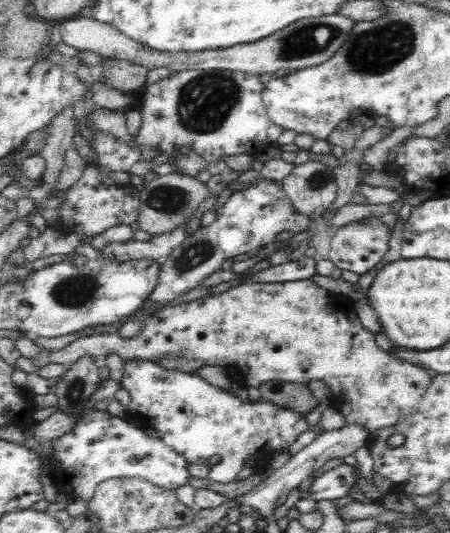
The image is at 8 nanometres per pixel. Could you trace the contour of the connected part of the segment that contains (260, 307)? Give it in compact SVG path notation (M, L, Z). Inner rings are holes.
M311 279L284 283L245 283L219 295L203 296L194 301L165 306L146 321L139 336L130 340L119 338L117 332L80 337L61 351L50 352L43 349L36 360L21 356L16 361L16 368L33 373L47 363L66 367L84 356L102 361L103 356L115 354L124 362L147 360L160 363L163 358L185 358L205 362L205 365L217 365L225 369L230 379L246 387L259 387L263 381L271 379L303 384L311 379L318 379L328 386L332 396L338 395L341 403L351 405L349 409L353 410L347 416L348 423L364 426L371 435L380 429L393 429L396 423L415 413L432 382L431 376L424 369L389 356L390 353L377 347L375 340L374 334L360 322L347 297L318 287Z

